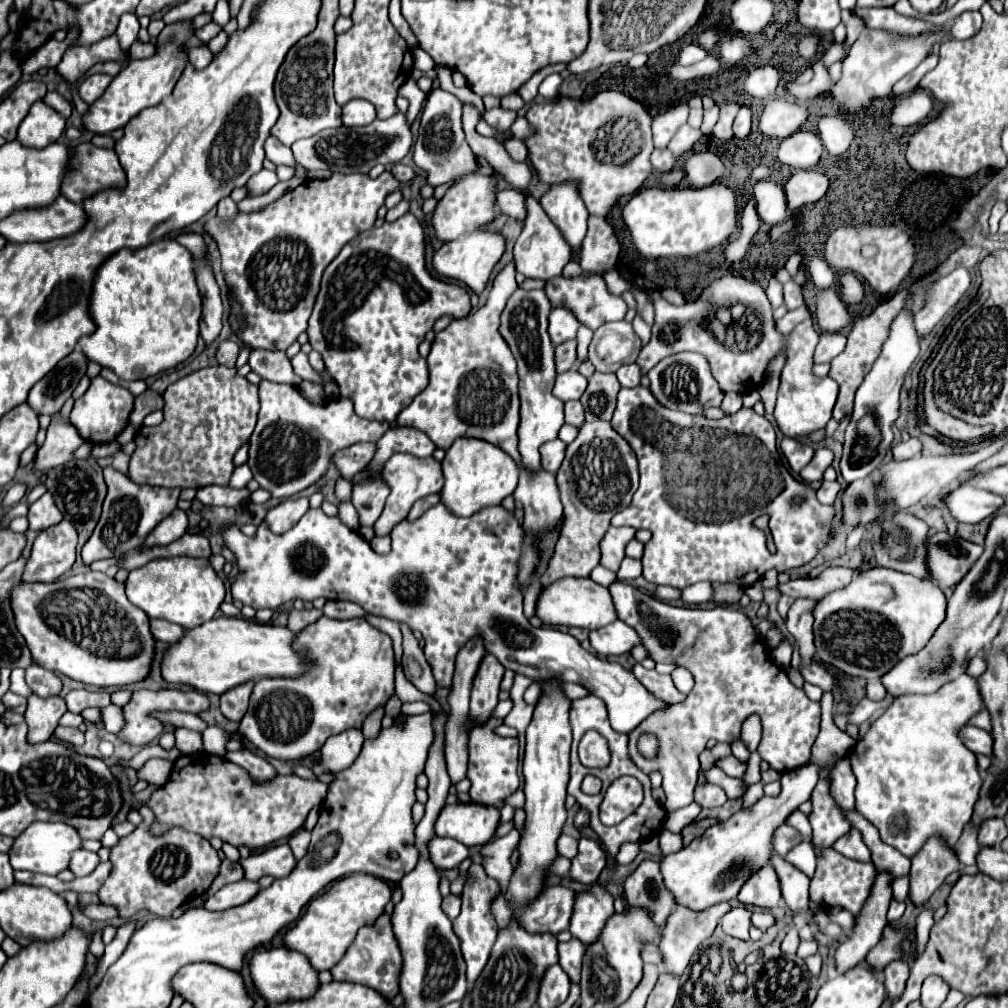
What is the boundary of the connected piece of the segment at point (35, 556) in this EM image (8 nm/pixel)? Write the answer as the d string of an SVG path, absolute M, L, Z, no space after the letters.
M61 521L43 529L31 549L29 563L23 573L25 583L51 583L67 573L75 563L77 531L73 523Z

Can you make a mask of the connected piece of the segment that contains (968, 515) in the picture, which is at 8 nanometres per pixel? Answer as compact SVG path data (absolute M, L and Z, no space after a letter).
M963 485L945 497L945 505L959 523L979 523L997 513L1003 503L1005 499L1001 495L971 485Z

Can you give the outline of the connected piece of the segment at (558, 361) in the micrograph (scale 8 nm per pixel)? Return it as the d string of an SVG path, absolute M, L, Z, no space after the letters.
M565 341L561 345L555 347L555 365L557 365L557 373L565 373L571 367L575 367L577 363L577 341Z

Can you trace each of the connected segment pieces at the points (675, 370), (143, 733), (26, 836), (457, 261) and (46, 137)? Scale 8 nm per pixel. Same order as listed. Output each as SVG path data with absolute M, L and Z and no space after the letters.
M677 353L665 357L647 373L647 377L651 379L649 389L653 397L657 397L657 401L667 409L677 409L689 415L697 415L703 413L703 409L707 407L719 407L723 401L723 391L713 379L707 359L699 353Z
M161 689L161 691L135 691L131 695L131 701L123 707L123 717L125 717L125 725L119 733L119 739L123 743L129 743L133 747L145 747L149 745L153 739L157 739L163 731L165 731L165 723L159 721L153 713L157 711L183 711L183 713L201 713L209 709L209 697L205 693L199 691L181 691L181 689Z
M37 821L33 825L29 825L25 829L25 833L21 833L11 851L9 851L9 857L11 857L11 865L13 869L25 869L25 871L31 871L31 873L45 873L45 875L57 875L59 871L67 869L69 865L69 859L71 859L71 853L75 849L81 847L81 837L77 835L77 831L71 827L71 825L65 825L65 823L45 823L45 821Z
M475 229L473 233L465 233L465 237L459 237L457 241L445 243L435 255L433 255L433 267L437 273L457 279L465 283L471 291L481 293L489 281L489 275L501 255L505 253L505 237L499 231L489 229Z
M37 101L19 125L17 141L21 141L21 145L25 147L43 149L45 145L55 143L63 135L63 131L65 119L51 107L47 107L43 101Z

